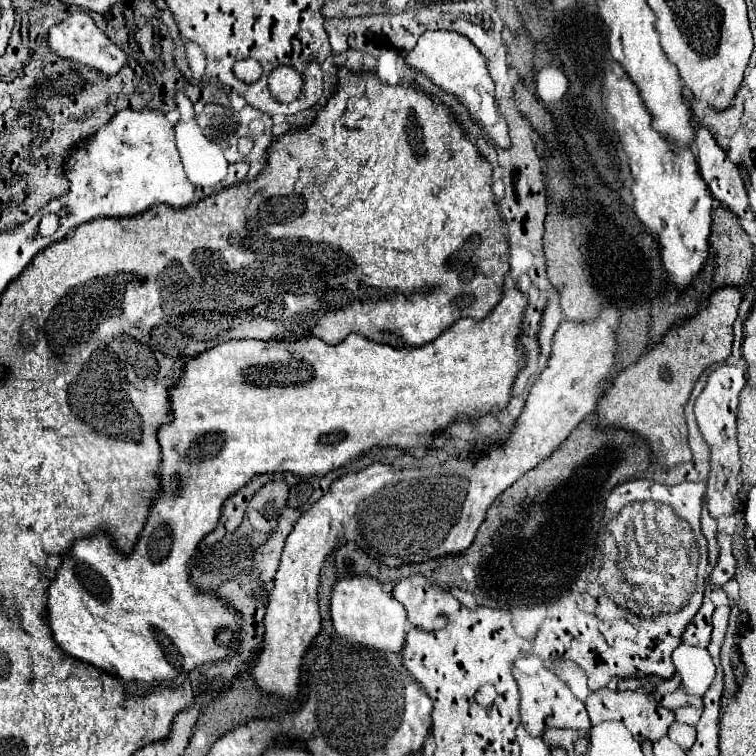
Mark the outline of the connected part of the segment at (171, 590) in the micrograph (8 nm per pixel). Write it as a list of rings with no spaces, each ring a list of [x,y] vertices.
[[[507,275],[505,279],[505,287],[503,287],[503,299],[497,303],[497,307],[483,319],[483,321],[475,321],[475,319],[459,319],[457,323],[453,323],[447,331],[443,331],[435,341],[423,345],[423,347],[409,347],[409,349],[399,349],[399,347],[391,347],[385,343],[375,343],[369,339],[363,339],[357,333],[351,333],[343,343],[339,345],[327,345],[321,339],[299,339],[299,341],[229,341],[223,343],[219,347],[213,347],[205,353],[201,353],[199,357],[191,359],[189,369],[183,371],[181,379],[177,381],[177,385],[171,389],[171,411],[175,421],[169,425],[163,425],[159,431],[159,443],[163,449],[163,463],[159,469],[159,475],[163,477],[163,491],[159,495],[159,499],[155,501],[155,505],[151,507],[151,515],[145,523],[145,533],[141,533],[135,549],[131,555],[121,555],[111,547],[111,539],[107,535],[97,535],[93,539],[79,539],[73,547],[71,553],[67,553],[63,557],[63,565],[57,571],[55,581],[49,587],[49,603],[47,603],[47,611],[49,611],[49,627],[53,631],[53,637],[57,641],[57,645],[71,657],[91,663],[115,677],[123,677],[127,681],[145,681],[145,683],[161,683],[161,681],[171,681],[175,677],[179,677],[181,673],[189,673],[195,667],[209,663],[209,661],[217,661],[227,657],[229,653],[233,653],[237,649],[237,645],[229,647],[229,645],[219,645],[217,641],[217,633],[221,629],[229,629],[235,635],[239,633],[239,617],[233,609],[229,609],[223,601],[219,601],[217,597],[209,595],[209,593],[197,593],[191,585],[189,585],[189,575],[187,575],[187,563],[191,559],[191,555],[195,553],[197,545],[201,543],[201,539],[211,533],[217,527],[217,521],[221,517],[221,505],[225,503],[225,499],[233,493],[237,493],[239,489],[243,489],[253,475],[263,475],[263,473],[281,473],[281,471],[289,471],[293,475],[299,477],[309,477],[309,475],[327,475],[329,471],[333,471],[333,467],[343,467],[345,463],[349,463],[351,459],[355,459],[357,455],[361,455],[363,451],[371,449],[373,445],[381,445],[381,447],[403,447],[409,449],[415,457],[423,457],[429,437],[431,433],[445,429],[447,423],[461,419],[463,413],[489,413],[489,411],[497,411],[493,407],[503,409],[511,397],[511,385],[515,375],[519,373],[519,369],[523,367],[523,351],[517,345],[519,343],[519,333],[521,333],[521,317],[525,311],[525,295],[517,289],[515,281]]]

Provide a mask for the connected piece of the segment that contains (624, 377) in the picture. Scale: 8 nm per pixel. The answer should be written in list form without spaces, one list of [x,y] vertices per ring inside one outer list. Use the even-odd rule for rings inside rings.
[[[717,289],[711,295],[707,309],[685,321],[683,327],[673,327],[663,337],[663,341],[657,343],[651,351],[643,353],[635,365],[623,369],[607,389],[607,395],[599,399],[599,425],[625,427],[641,433],[649,441],[659,465],[663,467],[675,467],[679,463],[691,461],[693,453],[689,449],[683,409],[701,373],[713,363],[721,363],[731,355],[733,323],[737,319],[741,299],[741,289]]]

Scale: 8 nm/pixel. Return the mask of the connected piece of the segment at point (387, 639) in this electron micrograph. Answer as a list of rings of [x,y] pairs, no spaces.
[[[351,575],[339,579],[331,593],[331,619],[337,635],[347,637],[353,643],[367,645],[385,653],[399,653],[403,649],[407,631],[405,607],[389,591],[385,591],[383,583],[377,579],[367,575]]]

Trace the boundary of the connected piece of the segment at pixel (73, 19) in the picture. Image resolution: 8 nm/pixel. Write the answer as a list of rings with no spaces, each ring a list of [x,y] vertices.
[[[73,13],[69,15],[65,21],[61,21],[59,25],[51,27],[49,31],[49,39],[47,39],[49,47],[61,55],[63,59],[69,59],[69,61],[77,61],[77,63],[83,63],[83,65],[89,65],[97,71],[103,71],[107,75],[115,75],[119,73],[125,65],[127,65],[127,53],[115,45],[97,25],[95,21],[87,15],[87,13]]]

